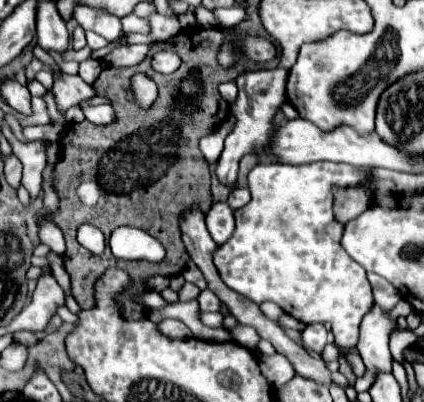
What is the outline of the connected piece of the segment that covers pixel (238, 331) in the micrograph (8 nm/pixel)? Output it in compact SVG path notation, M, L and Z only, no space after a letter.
M235 325L233 329L229 329L229 333L233 333L233 339L239 341L243 347L247 349L255 349L259 335L251 329L251 327L243 327L243 325Z

